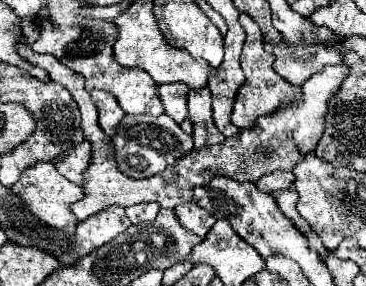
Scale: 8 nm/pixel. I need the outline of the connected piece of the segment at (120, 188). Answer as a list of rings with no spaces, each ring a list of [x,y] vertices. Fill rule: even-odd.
[[[24,34],[18,38],[16,50],[30,64],[46,70],[52,82],[66,86],[80,108],[80,114],[82,114],[80,128],[84,132],[84,138],[92,144],[92,162],[88,164],[88,170],[84,170],[84,182],[82,182],[84,200],[74,202],[70,206],[70,210],[72,210],[72,214],[76,214],[78,222],[86,220],[88,216],[92,216],[112,204],[126,208],[126,206],[134,206],[140,202],[158,202],[162,208],[174,208],[178,204],[190,202],[194,186],[204,186],[210,182],[212,176],[218,176],[218,174],[240,180],[240,182],[244,182],[244,180],[256,182],[264,174],[274,172],[276,168],[292,170],[294,164],[302,158],[300,152],[310,152],[316,148],[316,142],[320,140],[320,134],[324,132],[324,112],[328,112],[328,102],[336,96],[336,90],[340,90],[340,82],[344,82],[344,78],[348,78],[348,66],[344,66],[344,64],[324,66],[318,74],[314,74],[310,80],[306,80],[302,84],[302,92],[296,96],[294,102],[284,104],[280,110],[276,110],[276,114],[266,114],[266,116],[256,118],[252,128],[240,130],[240,136],[226,138],[222,144],[204,146],[200,150],[194,148],[184,158],[180,158],[172,166],[168,166],[168,170],[164,170],[162,174],[156,174],[146,180],[134,180],[134,178],[120,174],[116,168],[112,140],[98,126],[98,112],[96,112],[96,106],[94,106],[90,94],[84,90],[84,76],[66,68],[52,54],[36,54],[30,48],[30,44],[26,42]]]

